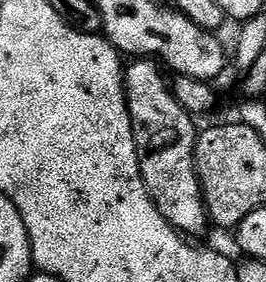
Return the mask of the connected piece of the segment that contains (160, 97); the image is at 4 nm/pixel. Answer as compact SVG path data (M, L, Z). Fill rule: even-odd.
M136 59L131 64L124 70L124 94L146 191L158 211L162 211L166 223L175 227L177 233L196 239L199 233L210 229L194 160L198 125L175 98L169 78L164 78L165 70L155 60Z

